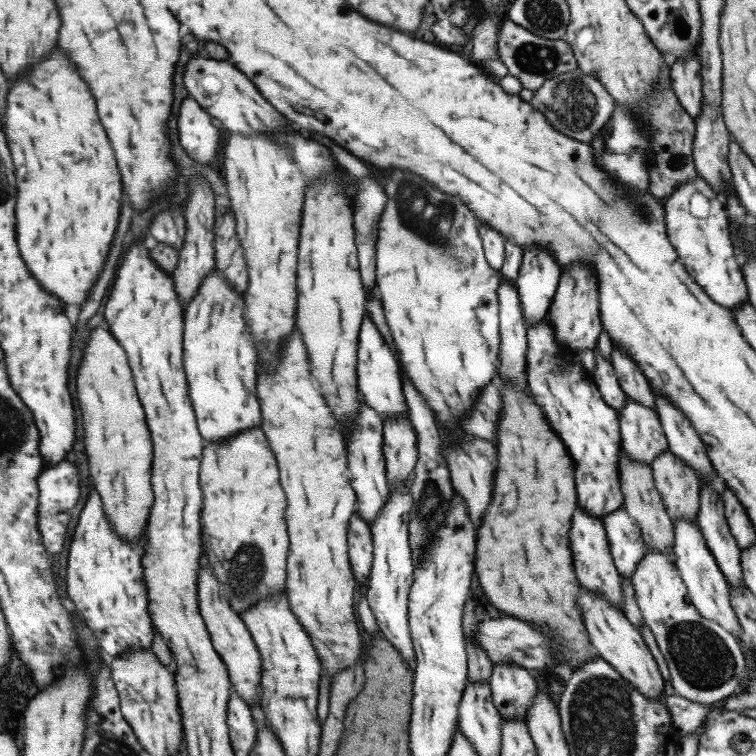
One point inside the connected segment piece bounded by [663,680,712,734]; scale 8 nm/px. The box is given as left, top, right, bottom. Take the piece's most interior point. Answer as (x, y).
(686, 716)

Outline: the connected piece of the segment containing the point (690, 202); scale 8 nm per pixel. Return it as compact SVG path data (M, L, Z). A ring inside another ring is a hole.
M697 175L686 182L679 184L671 195L662 203L665 212L665 230L668 242L671 244L673 251L683 263L683 268L687 274L703 289L703 292L719 306L729 309L730 312L735 311L735 307L743 301L747 301L747 288L740 266L735 262L733 256L733 246L729 239L729 229L727 229L727 213L723 202L719 200L719 196L713 192L709 184Z

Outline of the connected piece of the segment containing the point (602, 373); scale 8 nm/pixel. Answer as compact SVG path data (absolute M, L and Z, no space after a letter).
M593 347L593 354L593 358L595 358L593 382L601 393L602 399L615 410L623 409L625 395L619 387L611 361L601 357L597 347Z

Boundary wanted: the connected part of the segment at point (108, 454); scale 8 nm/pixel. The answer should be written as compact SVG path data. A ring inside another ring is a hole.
M106 323L91 332L76 384L92 482L101 493L103 507L117 533L135 545L141 529L150 522L156 499L152 484L154 439L127 351Z

